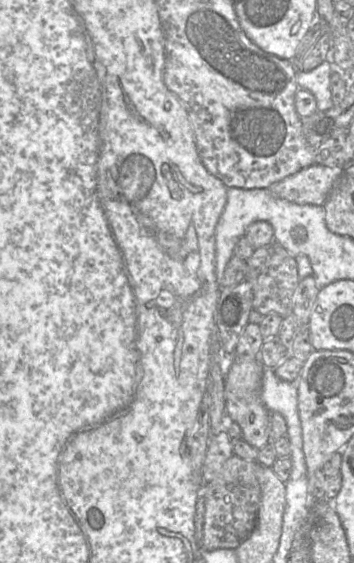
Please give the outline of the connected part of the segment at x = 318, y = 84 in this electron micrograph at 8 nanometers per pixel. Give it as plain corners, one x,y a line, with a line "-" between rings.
325,60
310,71
297,70
296,82
299,88
310,91
317,102
319,111
326,111
333,107
330,90
330,76
332,64

